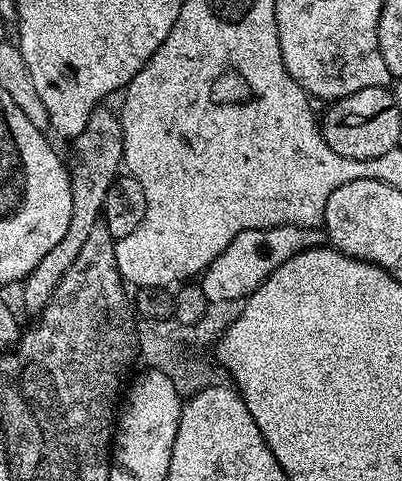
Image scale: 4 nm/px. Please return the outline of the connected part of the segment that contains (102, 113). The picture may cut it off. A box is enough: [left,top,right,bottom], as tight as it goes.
[20,104,125,312]

